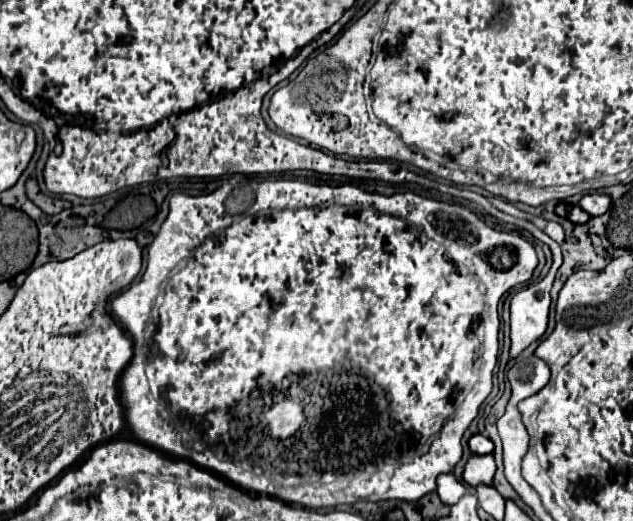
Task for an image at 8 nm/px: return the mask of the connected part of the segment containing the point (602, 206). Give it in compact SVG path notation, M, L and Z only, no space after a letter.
M593 193L593 195L585 195L579 205L581 205L581 209L587 211L589 215L597 217L597 215L603 215L603 213L609 211L609 207L611 207L611 197Z

